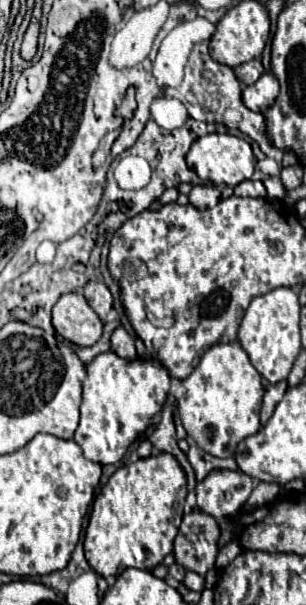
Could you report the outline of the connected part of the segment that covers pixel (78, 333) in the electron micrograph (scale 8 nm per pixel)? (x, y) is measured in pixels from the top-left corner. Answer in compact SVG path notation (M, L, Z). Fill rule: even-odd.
M69 292L59 298L53 306L53 326L57 334L77 346L93 346L103 332L101 318L81 292Z

